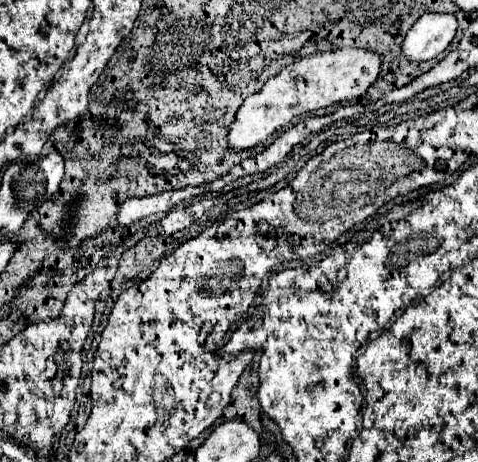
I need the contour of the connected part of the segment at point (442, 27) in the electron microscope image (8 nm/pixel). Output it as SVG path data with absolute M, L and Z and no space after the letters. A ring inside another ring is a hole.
M424 14L408 30L402 42L402 54L410 62L436 58L448 48L456 34L458 22L452 14Z

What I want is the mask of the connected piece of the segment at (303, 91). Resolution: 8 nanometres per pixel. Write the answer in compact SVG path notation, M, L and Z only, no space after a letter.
M342 48L296 60L280 74L272 76L262 90L244 100L228 130L228 150L242 152L256 148L262 140L304 112L314 112L342 100L360 98L378 78L380 66L382 58L378 54L360 48Z

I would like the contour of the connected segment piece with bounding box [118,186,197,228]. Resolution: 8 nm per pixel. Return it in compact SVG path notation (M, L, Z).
M189 186L180 190L160 192L154 196L144 196L144 198L128 198L118 208L118 224L126 228L126 226L132 226L134 222L138 222L142 218L152 216L152 214L168 212L168 210L172 210L172 206L180 204L182 200L192 198L196 189Z

